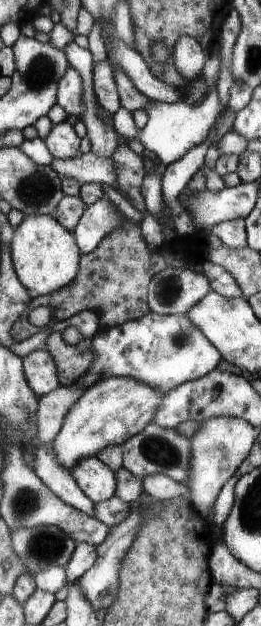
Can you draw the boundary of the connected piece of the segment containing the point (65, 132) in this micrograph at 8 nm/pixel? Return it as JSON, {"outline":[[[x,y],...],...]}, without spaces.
{"outline":[[[66,121],[54,125],[54,129],[46,135],[46,147],[52,159],[76,159],[80,157],[80,139],[74,133],[74,127]]]}

